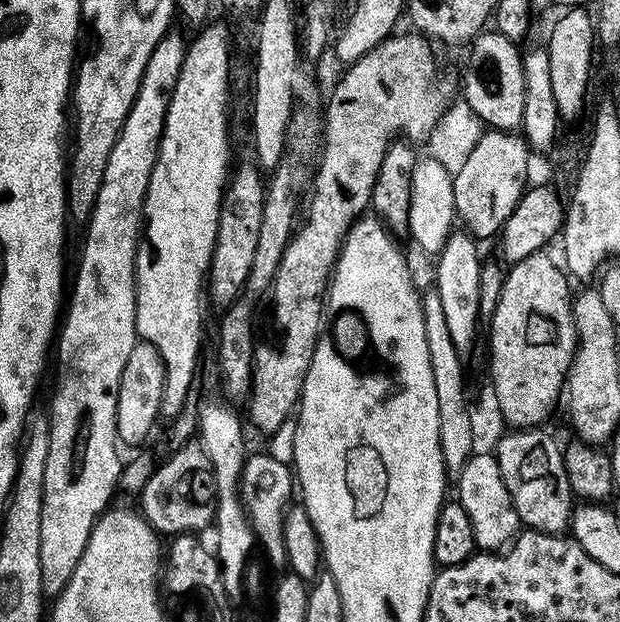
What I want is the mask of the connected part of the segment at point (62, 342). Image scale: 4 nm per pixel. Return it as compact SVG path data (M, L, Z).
M174 29L167 32L164 39L158 42L156 49L153 50L153 59L150 59L148 65L145 67L144 77L141 79L140 89L137 91L136 101L133 103L133 107L125 119L125 125L121 127L120 137L117 138L112 153L109 154L108 164L105 166L104 176L101 178L100 189L97 190L94 208L90 211L90 217L86 221L86 226L88 227L86 229L84 247L78 263L76 279L72 287L71 295L69 292L68 304L58 331L56 341L56 351L58 347L58 384L54 387L54 400L51 401L50 413L48 412L50 440L48 441L47 465L44 466L43 511L40 517L40 573L42 573L44 592L50 597L57 596L57 594L66 587L67 581L72 577L72 573L76 573L76 565L80 565L80 557L84 553L84 545L88 545L88 537L92 533L92 529L96 525L98 518L101 517L103 511L111 506L112 500L110 500L110 498L116 495L118 478L121 477L121 471L124 468L124 459L118 456L120 442L117 433L117 394L120 390L120 377L121 373L124 372L124 365L127 364L128 356L139 340L135 323L137 311L135 267L139 250L137 247L138 243L140 247L142 224L144 221L142 209L146 201L148 181L151 180L151 171L154 168L154 162L158 156L159 142L162 139L163 127L166 124L168 105L171 103L171 95L175 91L176 81L179 80L183 60L188 50L187 40L184 41L183 37L176 31L177 30Z

